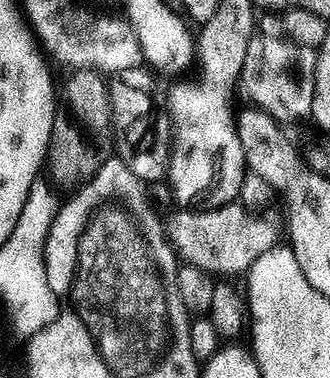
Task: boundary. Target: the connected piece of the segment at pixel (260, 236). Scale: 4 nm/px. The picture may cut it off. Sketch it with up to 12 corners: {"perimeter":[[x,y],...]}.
{"perimeter":[[241,204],[174,209],[184,265],[244,275],[278,241]]}

